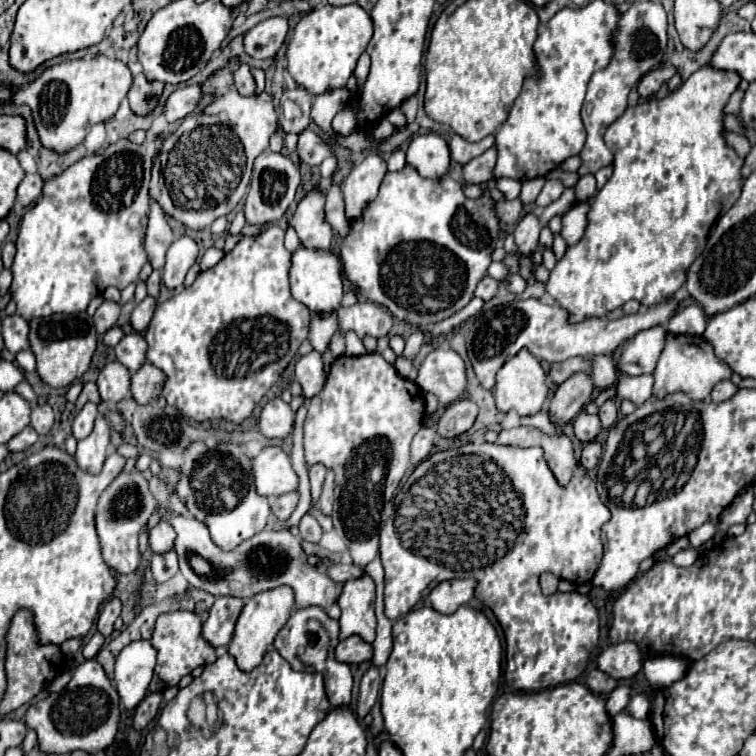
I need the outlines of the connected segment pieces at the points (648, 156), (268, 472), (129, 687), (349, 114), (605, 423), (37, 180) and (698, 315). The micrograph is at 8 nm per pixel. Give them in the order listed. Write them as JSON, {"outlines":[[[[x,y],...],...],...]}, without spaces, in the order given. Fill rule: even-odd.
{"outlines":[[[[704,65],[698,71],[694,71],[682,83],[682,87],[678,91],[670,93],[668,97],[664,97],[660,101],[650,99],[650,101],[640,103],[636,107],[628,107],[626,113],[608,127],[606,135],[604,135],[604,141],[610,147],[610,151],[614,153],[614,175],[596,193],[596,197],[592,201],[592,209],[588,213],[588,229],[586,229],[584,237],[574,247],[568,247],[566,255],[550,271],[550,279],[546,283],[546,291],[552,297],[556,297],[556,301],[570,313],[570,321],[584,321],[588,317],[604,317],[606,313],[610,313],[616,307],[622,307],[630,299],[636,299],[642,305],[656,305],[656,303],[666,301],[668,297],[672,297],[684,285],[688,267],[694,263],[694,257],[698,257],[698,253],[702,253],[702,249],[706,247],[708,233],[716,225],[716,221],[720,219],[722,209],[724,207],[728,209],[730,205],[734,205],[734,201],[742,193],[744,179],[742,179],[740,169],[744,165],[744,159],[738,157],[736,151],[732,147],[728,147],[726,139],[724,139],[724,107],[726,107],[730,95],[738,89],[740,81],[742,81],[742,77],[738,73],[734,73],[734,71],[720,71],[720,69],[714,69],[712,65]]],[[[280,447],[262,449],[260,455],[252,459],[252,469],[258,495],[262,497],[280,497],[298,487],[290,457]]],[[[134,641],[116,659],[116,689],[126,709],[134,709],[148,691],[156,663],[156,649],[150,641]]],[[[346,107],[346,109],[342,109],[340,113],[336,113],[336,117],[332,119],[332,129],[334,129],[336,133],[340,133],[340,135],[350,135],[352,129],[356,127],[356,123],[358,123],[358,119],[356,119],[354,109]]],[[[608,399],[598,411],[598,417],[600,417],[600,423],[604,429],[608,429],[616,423],[616,415],[618,415],[618,407],[616,407],[616,401],[612,401],[612,399]]],[[[38,173],[26,175],[22,179],[22,183],[20,183],[20,187],[18,187],[18,197],[16,197],[18,203],[22,207],[32,205],[42,195],[42,185],[44,185],[44,181],[42,181],[42,177]]],[[[688,305],[680,309],[666,325],[672,333],[686,333],[686,335],[702,335],[706,329],[708,317],[700,305]]]]}

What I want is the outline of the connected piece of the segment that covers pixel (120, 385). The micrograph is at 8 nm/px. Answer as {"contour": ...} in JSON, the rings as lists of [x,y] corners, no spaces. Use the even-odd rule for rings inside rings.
{"contour":[[[108,361],[102,367],[96,385],[106,403],[118,403],[130,395],[130,371],[118,361]]]}

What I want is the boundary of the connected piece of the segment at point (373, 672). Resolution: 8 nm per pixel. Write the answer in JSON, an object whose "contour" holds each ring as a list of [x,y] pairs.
{"contour":[[[370,667],[366,673],[364,673],[364,677],[362,677],[362,681],[360,681],[360,695],[358,695],[358,709],[356,709],[356,713],[358,713],[358,717],[362,719],[370,709],[372,709],[372,705],[378,701],[378,691],[380,691],[380,687],[382,687],[382,677],[380,677],[380,667]]]}

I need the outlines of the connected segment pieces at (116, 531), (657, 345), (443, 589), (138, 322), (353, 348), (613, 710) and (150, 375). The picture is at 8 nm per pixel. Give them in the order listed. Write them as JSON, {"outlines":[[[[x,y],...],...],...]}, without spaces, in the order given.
{"outlines":[[[[136,467],[130,473],[120,473],[100,495],[96,507],[96,533],[102,547],[102,557],[108,567],[122,573],[134,573],[140,563],[140,549],[138,549],[138,535],[144,529],[146,521],[152,513],[160,511],[158,501],[148,489],[148,481],[144,479],[142,471]]],[[[652,327],[630,339],[624,345],[620,359],[616,363],[618,371],[626,375],[652,373],[664,349],[664,335],[664,327]]],[[[450,579],[450,581],[442,581],[442,583],[438,583],[430,591],[428,599],[430,599],[430,605],[438,613],[450,615],[460,605],[466,605],[474,597],[474,587],[476,587],[474,579]]],[[[148,295],[148,297],[146,297],[142,303],[138,303],[138,307],[134,309],[132,319],[130,319],[132,327],[134,327],[136,331],[144,331],[144,329],[148,327],[148,323],[150,323],[152,315],[154,315],[154,309],[156,309],[156,299]]],[[[349,331],[345,335],[345,344],[345,355],[347,356],[359,356],[367,353],[362,341],[354,335],[354,331]]],[[[626,685],[616,687],[616,689],[610,693],[608,701],[606,701],[606,711],[610,713],[610,717],[622,713],[622,711],[626,709],[626,705],[628,705],[628,699],[630,699],[630,687],[626,687]]],[[[146,363],[138,373],[132,375],[132,397],[136,399],[136,403],[148,405],[162,395],[164,383],[166,375],[152,363]]]]}

